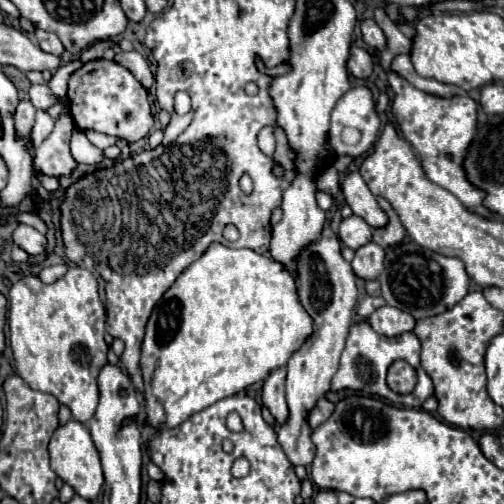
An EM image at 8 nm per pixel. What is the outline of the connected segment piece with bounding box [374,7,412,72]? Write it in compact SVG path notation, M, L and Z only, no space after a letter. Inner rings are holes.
M382 7L376 8L374 19L380 25L380 29L386 35L386 49L379 54L379 63L386 72L390 70L390 65L396 55L410 55L412 49L412 39L408 39L406 35L402 35L402 31L388 19L388 15L384 13Z

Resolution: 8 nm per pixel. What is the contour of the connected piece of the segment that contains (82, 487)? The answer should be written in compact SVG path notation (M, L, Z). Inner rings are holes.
M70 419L68 423L64 425L58 425L56 431L52 433L52 439L50 439L50 445L48 445L48 451L50 451L50 465L52 465L52 471L68 485L74 487L74 491L84 497L84 499L94 499L102 485L104 485L104 475L102 475L102 467L100 467L100 457L98 457L98 451L92 443L92 437L90 437L90 431L84 423L80 421L74 421Z

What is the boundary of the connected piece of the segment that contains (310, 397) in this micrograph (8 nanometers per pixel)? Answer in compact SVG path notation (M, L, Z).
M324 227L324 235L318 243L308 245L298 257L298 277L296 277L300 305L312 317L314 327L312 335L304 341L304 345L290 357L288 361L288 377L286 377L286 403L288 403L288 419L282 423L278 431L278 443L282 445L286 457L292 465L310 465L314 459L314 443L310 439L312 429L308 425L308 413L312 405L330 389L330 381L338 369L338 359L344 349L344 341L348 337L348 329L352 325L352 315L356 307L356 275L350 263L344 261L340 253L340 241L330 227Z

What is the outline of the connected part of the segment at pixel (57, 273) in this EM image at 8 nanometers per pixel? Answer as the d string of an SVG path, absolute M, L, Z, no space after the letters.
M52 265L52 267L44 267L40 273L38 273L38 279L44 281L44 283L54 283L58 281L64 273L68 271L66 265Z

